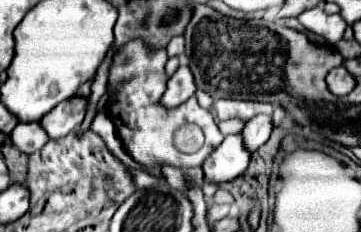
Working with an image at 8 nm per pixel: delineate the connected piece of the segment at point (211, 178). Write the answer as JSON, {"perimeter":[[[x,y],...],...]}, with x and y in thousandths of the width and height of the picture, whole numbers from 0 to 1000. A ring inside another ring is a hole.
{"perimeter":[[[634,582],[623,608],[568,685],[562,772],[590,797],[618,797],[662,763],[690,711],[690,659],[673,642],[662,582]]]}

